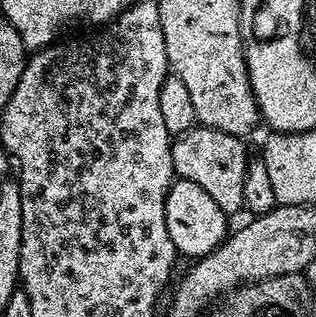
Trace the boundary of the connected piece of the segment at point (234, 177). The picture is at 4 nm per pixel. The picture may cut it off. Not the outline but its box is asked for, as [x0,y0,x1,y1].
[171,126,249,214]

